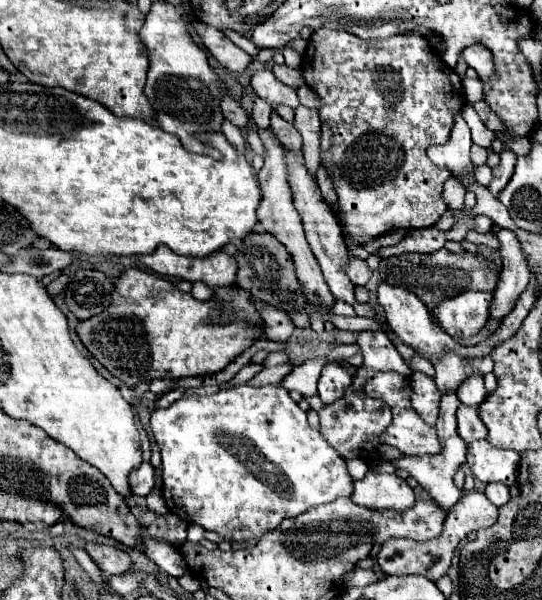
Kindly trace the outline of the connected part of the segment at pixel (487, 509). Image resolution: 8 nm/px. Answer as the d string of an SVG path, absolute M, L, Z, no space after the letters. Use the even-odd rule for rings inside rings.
M470 491L448 511L448 517L444 521L444 529L436 539L430 539L430 541L388 539L378 553L378 565L388 575L424 575L430 581L438 581L440 577L444 577L448 573L450 563L452 563L452 555L454 555L458 543L470 531L478 531L478 527L494 525L496 519L498 519L498 509L486 499L486 495Z

